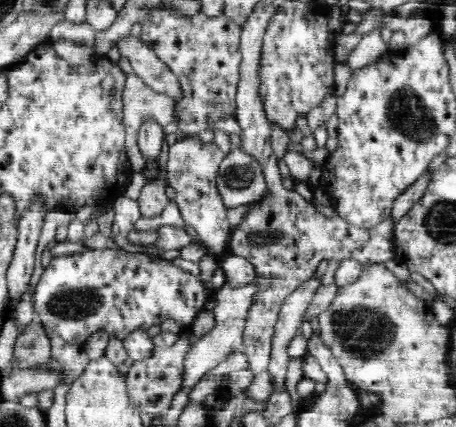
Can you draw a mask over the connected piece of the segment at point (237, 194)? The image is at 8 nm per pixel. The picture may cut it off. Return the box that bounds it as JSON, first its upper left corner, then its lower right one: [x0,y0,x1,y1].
[215,150,266,210]

